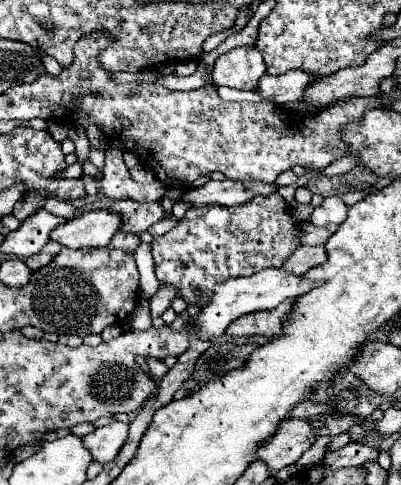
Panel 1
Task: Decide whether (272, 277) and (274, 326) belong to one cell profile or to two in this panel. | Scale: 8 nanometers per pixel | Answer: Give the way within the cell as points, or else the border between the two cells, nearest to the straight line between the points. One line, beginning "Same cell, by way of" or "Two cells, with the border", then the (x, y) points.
Two cells, with the border (225, 335), (227, 328), (237, 318), (245, 316), (245, 314), (251, 314), (251, 312), (272, 310), (288, 299), (296, 299)

